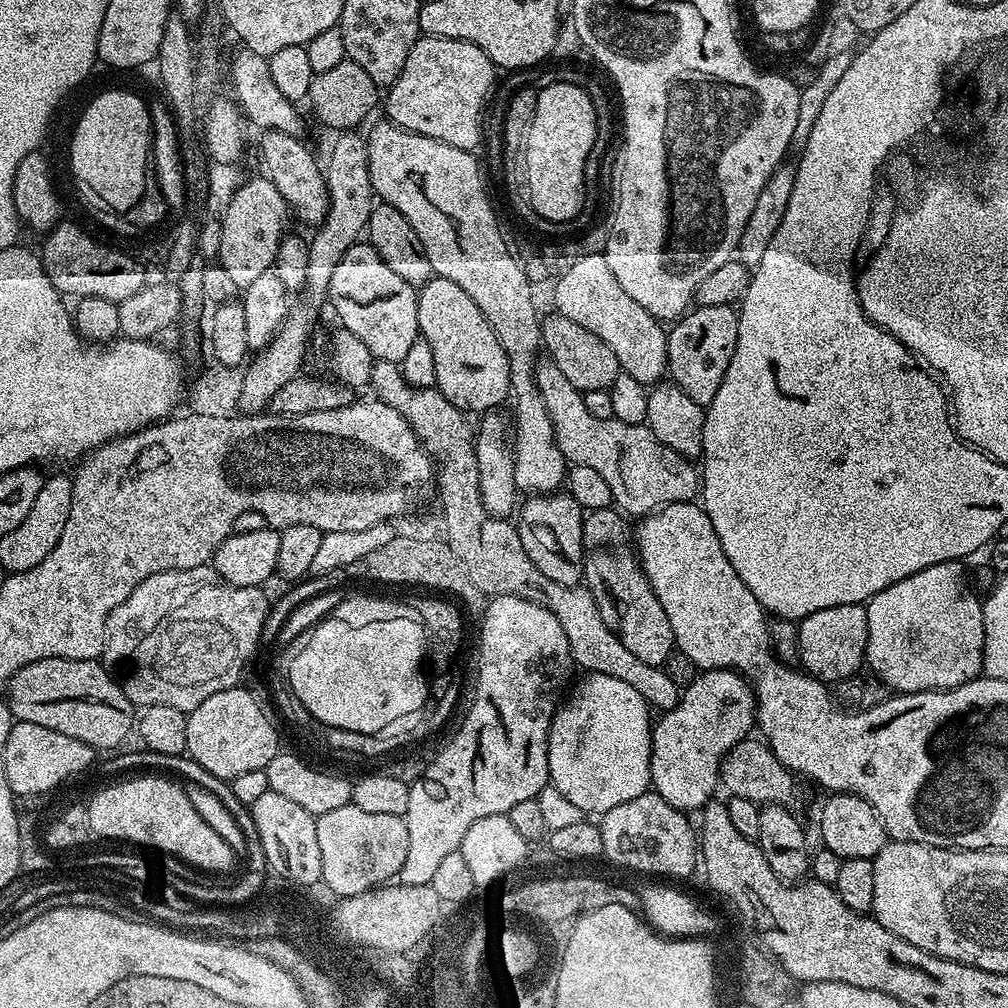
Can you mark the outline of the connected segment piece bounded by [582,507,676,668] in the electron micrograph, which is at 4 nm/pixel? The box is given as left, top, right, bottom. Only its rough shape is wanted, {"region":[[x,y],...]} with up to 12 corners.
{"region":[[615,507],[585,515],[583,583],[630,654],[659,668],[670,618]]}

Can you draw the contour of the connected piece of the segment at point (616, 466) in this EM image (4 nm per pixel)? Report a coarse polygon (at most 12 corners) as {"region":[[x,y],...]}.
{"region":[[553,360],[534,371],[565,461],[640,518],[697,499],[647,423],[594,418]]}

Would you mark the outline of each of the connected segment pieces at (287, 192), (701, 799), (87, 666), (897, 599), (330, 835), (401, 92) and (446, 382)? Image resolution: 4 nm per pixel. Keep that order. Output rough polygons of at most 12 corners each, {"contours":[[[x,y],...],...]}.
{"contours":[[[260,135],[263,175],[289,213],[319,226],[328,214],[321,161],[303,139]],[[731,668],[701,671],[655,721],[651,787],[679,812],[713,799],[757,727]],[[46,658],[9,680],[17,721],[119,749],[134,706],[95,660]],[[947,560],[867,601],[893,693],[984,671],[984,605]],[[352,803],[316,817],[323,887],[343,898],[399,877],[402,816]],[[421,35],[387,119],[476,150],[498,69],[478,46]],[[441,276],[416,301],[435,387],[465,414],[509,399],[482,310]]]}

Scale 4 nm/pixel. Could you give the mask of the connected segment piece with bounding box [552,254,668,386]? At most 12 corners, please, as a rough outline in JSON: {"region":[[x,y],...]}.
{"region":[[602,254],[559,273],[555,311],[602,338],[620,371],[655,386],[668,332]]}

